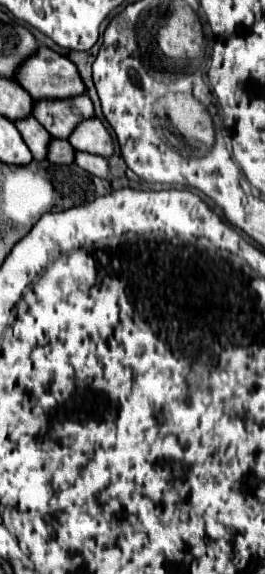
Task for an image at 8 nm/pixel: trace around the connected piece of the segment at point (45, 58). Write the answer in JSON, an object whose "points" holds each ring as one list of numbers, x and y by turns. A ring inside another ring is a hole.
{"points":[[48,47,38,49,38,53,28,59,28,65,18,67,18,71,16,71,16,81,18,81,36,101,38,101,38,99,70,99,70,95,84,95,84,93,86,93,86,85,84,85,80,73,78,73,76,65,74,65,68,57,56,53,56,51,48,49]]}

